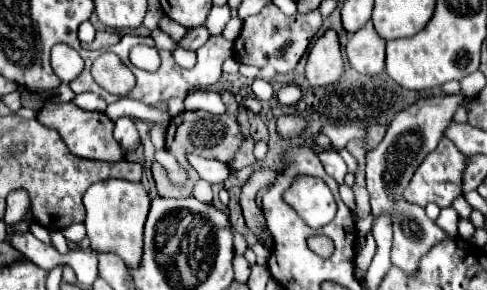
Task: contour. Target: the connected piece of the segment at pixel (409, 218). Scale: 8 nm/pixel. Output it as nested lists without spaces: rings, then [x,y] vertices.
[[[464,94],[458,96],[430,96],[422,98],[410,108],[398,112],[388,126],[384,140],[376,150],[368,152],[366,158],[366,188],[370,194],[372,216],[390,214],[394,228],[394,244],[392,244],[392,264],[412,272],[418,266],[420,256],[424,256],[436,242],[446,240],[448,236],[424,214],[422,206],[408,204],[404,200],[404,188],[408,188],[408,180],[414,176],[418,164],[432,152],[438,140],[444,136],[448,122],[454,118],[458,104],[464,100]]]

